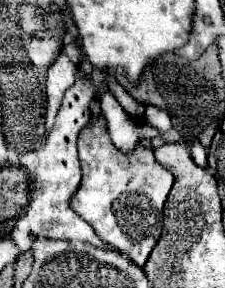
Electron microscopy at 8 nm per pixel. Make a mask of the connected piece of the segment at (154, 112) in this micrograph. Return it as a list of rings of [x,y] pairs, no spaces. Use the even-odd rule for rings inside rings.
[[[145,106],[145,122],[159,128],[161,132],[169,132],[171,128],[169,114],[165,114],[163,108],[157,108],[157,106]]]

